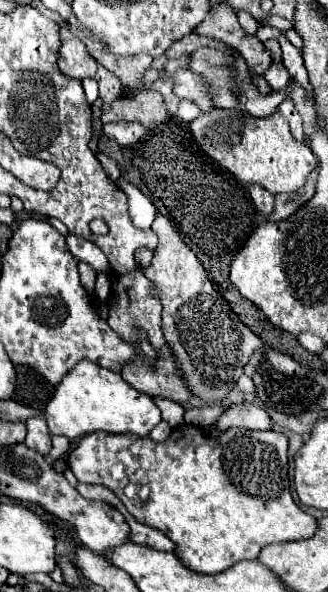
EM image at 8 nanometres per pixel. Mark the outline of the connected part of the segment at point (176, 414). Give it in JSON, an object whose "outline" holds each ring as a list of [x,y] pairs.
{"outline":[[[155,398],[155,404],[157,404],[157,408],[161,410],[163,420],[169,422],[173,428],[179,426],[179,424],[183,424],[183,412],[185,412],[185,410],[183,410],[181,404],[171,402],[171,400],[167,400],[167,398]]]}

